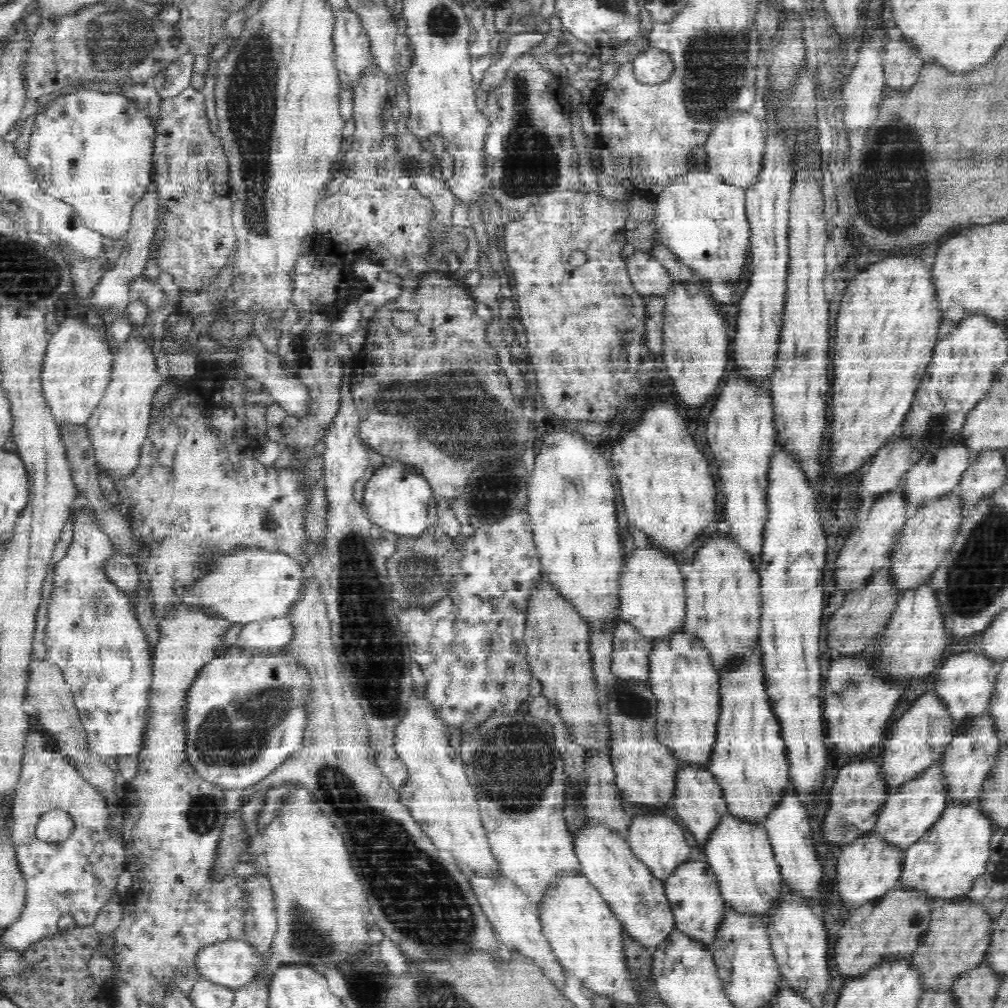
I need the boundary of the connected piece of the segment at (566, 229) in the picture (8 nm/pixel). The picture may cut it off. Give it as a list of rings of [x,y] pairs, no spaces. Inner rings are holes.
[[[556,190],[542,195],[523,215],[512,218],[512,224],[505,228],[505,250],[515,279],[510,288],[516,313],[527,330],[530,364],[534,368],[534,372],[529,369],[525,374],[528,381],[534,381],[528,382],[528,387],[531,391],[531,384],[536,384],[535,409],[546,404],[546,408],[564,422],[588,420],[610,428],[634,402],[636,394],[646,390],[656,378],[658,356],[646,344],[646,300],[636,292],[629,275],[628,256],[622,256],[627,231],[622,205],[624,203],[611,201],[592,190]],[[575,250],[587,254],[587,261],[578,268],[568,264],[568,258]]]

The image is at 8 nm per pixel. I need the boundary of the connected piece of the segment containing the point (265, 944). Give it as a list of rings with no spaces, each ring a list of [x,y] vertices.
[[[266,873],[248,877],[251,887],[252,910],[248,915],[248,934],[245,940],[268,955],[272,936],[276,932],[276,914],[272,891]]]

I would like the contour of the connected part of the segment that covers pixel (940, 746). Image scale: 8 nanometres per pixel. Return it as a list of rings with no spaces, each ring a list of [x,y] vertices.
[[[933,689],[916,698],[892,727],[892,734],[884,744],[884,773],[888,774],[888,785],[896,788],[914,777],[922,769],[932,765],[932,760],[941,757],[950,739],[955,735],[957,725],[947,701]]]

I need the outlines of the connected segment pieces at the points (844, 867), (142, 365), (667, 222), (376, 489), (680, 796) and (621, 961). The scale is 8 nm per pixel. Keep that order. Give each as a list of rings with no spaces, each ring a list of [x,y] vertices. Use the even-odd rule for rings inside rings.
[[[874,829],[844,844],[837,860],[835,881],[837,891],[847,903],[848,910],[854,910],[868,900],[882,896],[888,888],[897,884],[901,878],[905,856],[906,848],[903,845],[888,841],[888,838],[876,833]]]
[[[132,324],[126,342],[120,346],[114,344],[115,362],[112,380],[108,383],[102,400],[85,424],[96,458],[101,460],[110,477],[118,471],[128,473],[130,469],[136,468],[136,458],[147,436],[155,396],[159,388],[166,385],[170,378],[160,372],[158,358],[154,358],[152,347],[147,343],[149,338],[147,328],[138,330]]]
[[[692,168],[687,175],[674,179],[657,196],[656,239],[666,245],[681,261],[693,269],[702,279],[720,280],[728,287],[736,284],[746,272],[751,248],[751,223],[747,217],[747,193],[745,189],[726,185],[718,175]]]
[[[387,459],[368,480],[362,500],[370,521],[409,538],[419,537],[434,527],[440,515],[432,485],[416,468],[407,461]]]
[[[701,768],[680,770],[678,784],[676,784],[676,798],[671,805],[674,805],[674,812],[682,818],[684,826],[688,828],[703,849],[706,848],[708,840],[712,840],[719,824],[729,814],[727,803],[723,800],[722,789],[716,778],[707,769]]]
[[[572,875],[572,880],[564,877],[563,880],[556,883],[556,886],[551,888],[546,910],[542,910],[540,918],[542,918],[544,934],[554,950],[554,954],[558,956],[560,964],[572,976],[580,978],[586,988],[590,988],[592,992],[596,992],[600,996],[608,996],[606,1000],[614,1000],[614,994],[631,982],[627,956],[624,951],[622,923],[612,913],[601,892],[584,875]]]

